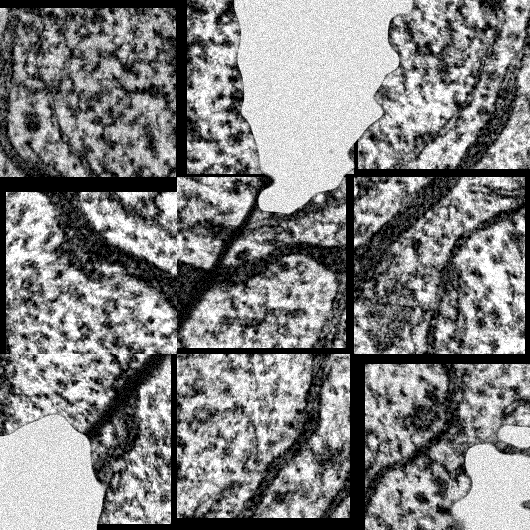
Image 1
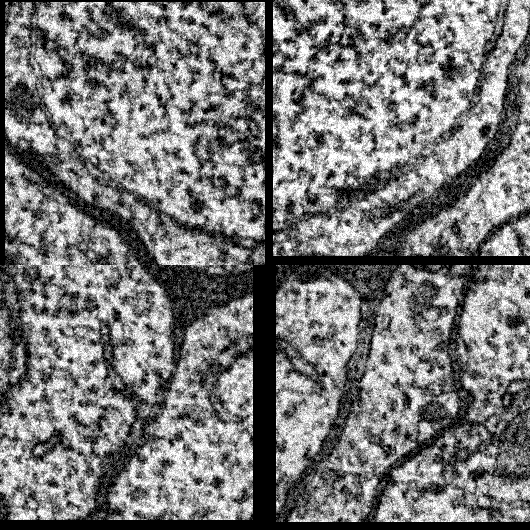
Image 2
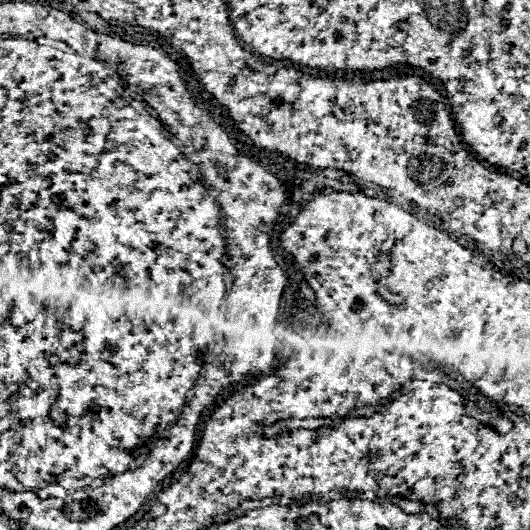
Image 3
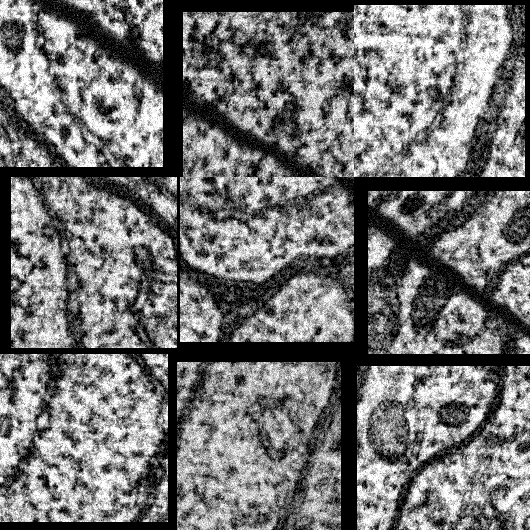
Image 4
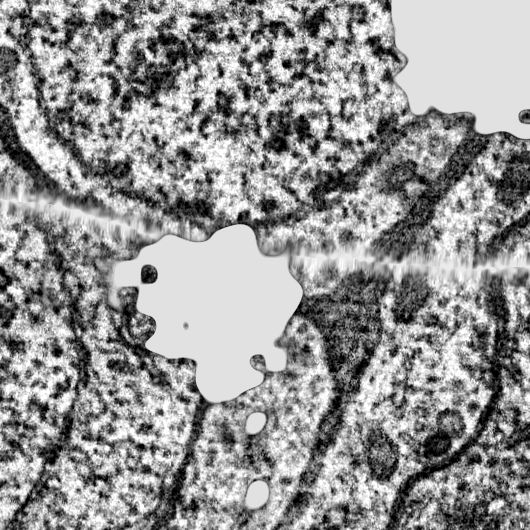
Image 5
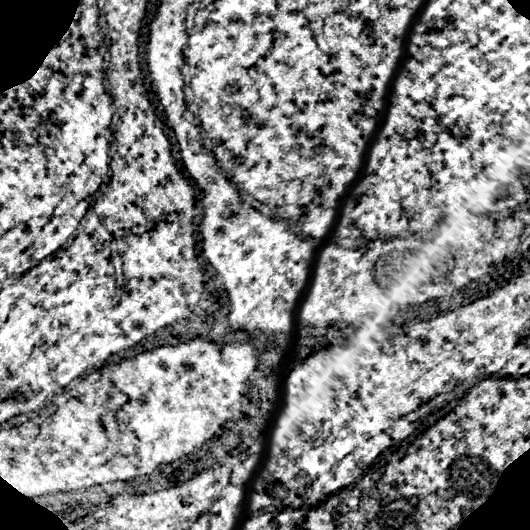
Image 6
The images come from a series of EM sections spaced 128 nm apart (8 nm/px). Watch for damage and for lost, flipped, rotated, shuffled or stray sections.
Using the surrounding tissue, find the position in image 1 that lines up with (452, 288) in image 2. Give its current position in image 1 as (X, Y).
(430, 288)

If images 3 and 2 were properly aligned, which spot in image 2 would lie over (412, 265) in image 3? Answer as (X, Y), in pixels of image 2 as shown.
(288, 408)

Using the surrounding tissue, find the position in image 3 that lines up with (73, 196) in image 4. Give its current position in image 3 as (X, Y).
(201, 485)

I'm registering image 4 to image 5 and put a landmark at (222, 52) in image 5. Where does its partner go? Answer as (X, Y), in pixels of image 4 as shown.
(215, 90)

